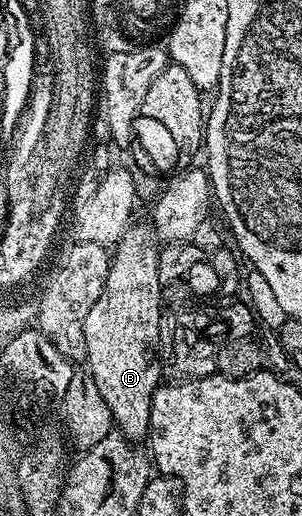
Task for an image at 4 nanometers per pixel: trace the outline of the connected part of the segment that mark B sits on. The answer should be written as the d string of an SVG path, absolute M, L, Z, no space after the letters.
M130 226L115 244L110 258L112 268L102 297L94 301L94 309L86 316L86 367L102 392L102 401L110 407L112 422L120 434L140 441L149 434L152 395L162 383L158 358L162 284L158 277L158 240L153 228Z

